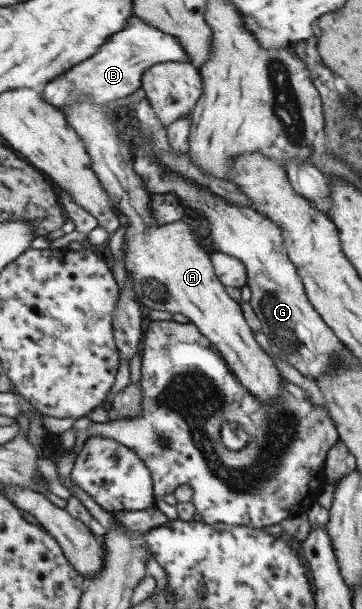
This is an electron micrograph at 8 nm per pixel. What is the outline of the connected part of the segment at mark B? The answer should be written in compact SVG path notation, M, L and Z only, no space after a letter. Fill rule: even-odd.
M133 16L129 19L127 28L111 36L97 54L49 83L42 92L42 97L61 111L80 98L88 98L96 104L107 104L111 100L127 98L142 87L143 75L152 66L171 61L187 63L191 59L186 56L179 43L172 34L167 34L147 24L142 18Z

